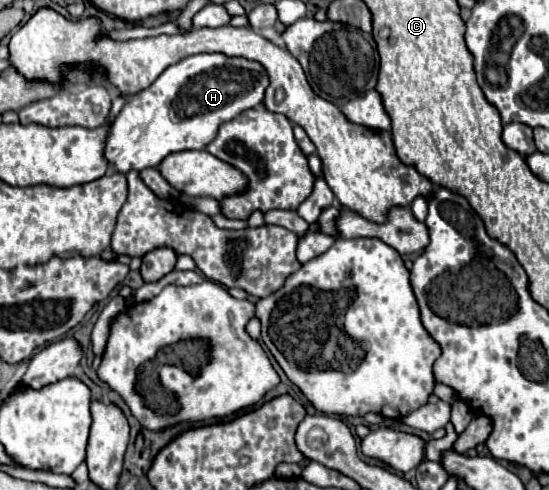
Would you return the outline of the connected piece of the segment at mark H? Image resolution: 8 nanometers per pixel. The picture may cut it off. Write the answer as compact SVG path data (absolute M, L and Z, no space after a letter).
M197 54L169 66L147 90L129 96L121 114L113 120L105 158L121 174L129 170L157 168L165 156L183 150L203 150L223 122L263 102L269 78L261 64L221 54Z

